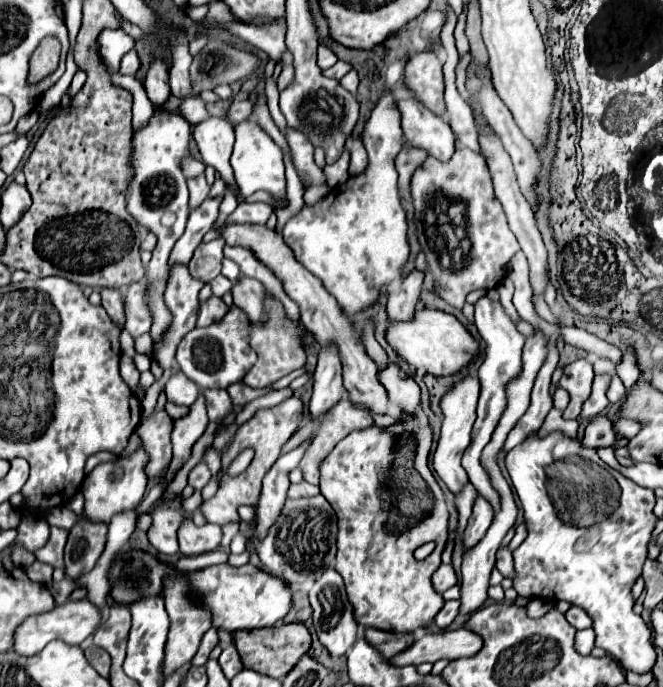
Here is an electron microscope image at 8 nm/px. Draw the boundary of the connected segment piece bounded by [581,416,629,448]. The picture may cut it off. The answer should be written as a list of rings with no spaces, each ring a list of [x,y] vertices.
[[[597,416],[591,420],[591,424],[585,430],[585,438],[581,440],[583,448],[597,448],[597,446],[617,446],[617,448],[626,447],[629,440],[621,439],[621,442],[615,442],[615,432],[607,416]]]

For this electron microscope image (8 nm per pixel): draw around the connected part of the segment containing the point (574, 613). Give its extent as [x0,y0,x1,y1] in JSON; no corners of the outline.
[567,606,591,630]

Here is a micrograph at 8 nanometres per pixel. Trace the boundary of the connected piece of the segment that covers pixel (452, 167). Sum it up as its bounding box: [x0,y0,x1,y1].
[411,148,519,308]

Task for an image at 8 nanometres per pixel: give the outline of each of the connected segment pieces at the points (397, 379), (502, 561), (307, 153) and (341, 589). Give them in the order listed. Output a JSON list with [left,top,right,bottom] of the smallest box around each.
[[379,362,419,414],[497,548,515,578],[285,128,323,186],[309,568,359,658]]

